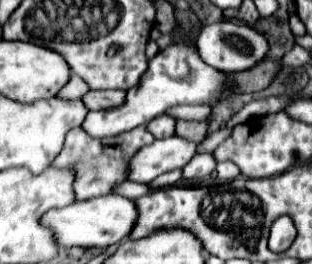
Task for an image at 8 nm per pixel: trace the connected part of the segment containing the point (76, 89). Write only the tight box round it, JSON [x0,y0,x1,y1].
[57,76,89,100]

